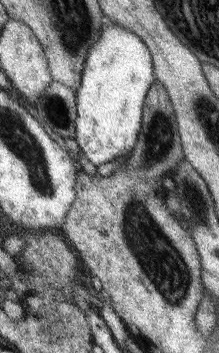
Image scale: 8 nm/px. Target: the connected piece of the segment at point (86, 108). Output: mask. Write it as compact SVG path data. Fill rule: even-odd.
M106 20L100 32L100 39L91 46L83 70L82 84L77 88L78 119L75 120L75 140L81 154L94 166L108 164L135 150L139 132L143 128L143 110L146 106L147 92L155 80L154 61L151 51L136 34Z

